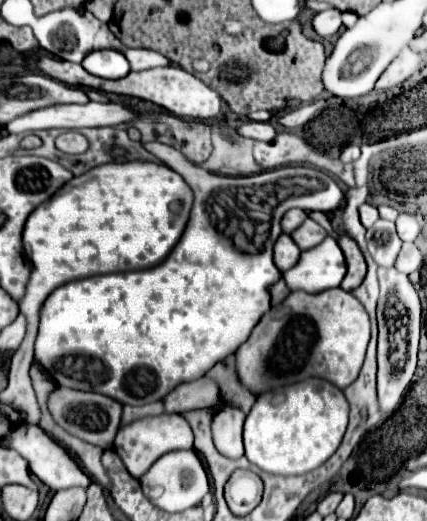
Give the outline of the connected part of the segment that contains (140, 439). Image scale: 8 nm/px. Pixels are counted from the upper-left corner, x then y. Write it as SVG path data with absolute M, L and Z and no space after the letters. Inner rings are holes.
M159 414L153 418L137 420L125 428L121 428L117 432L115 444L113 444L113 450L119 454L125 468L135 478L145 474L151 468L151 464L157 458L161 458L163 454L173 452L173 450L189 450L189 448L193 448L193 432L181 414Z

